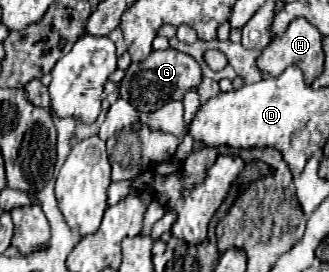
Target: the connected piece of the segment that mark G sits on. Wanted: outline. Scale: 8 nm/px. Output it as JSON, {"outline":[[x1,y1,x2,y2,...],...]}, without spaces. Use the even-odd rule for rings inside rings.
{"outline":[[174,48,166,50,152,50,150,56,142,62,132,62,120,82,120,98,128,100,140,114,148,114,158,110,170,100,182,100,184,92,196,88,202,80,202,72,198,62]]}

